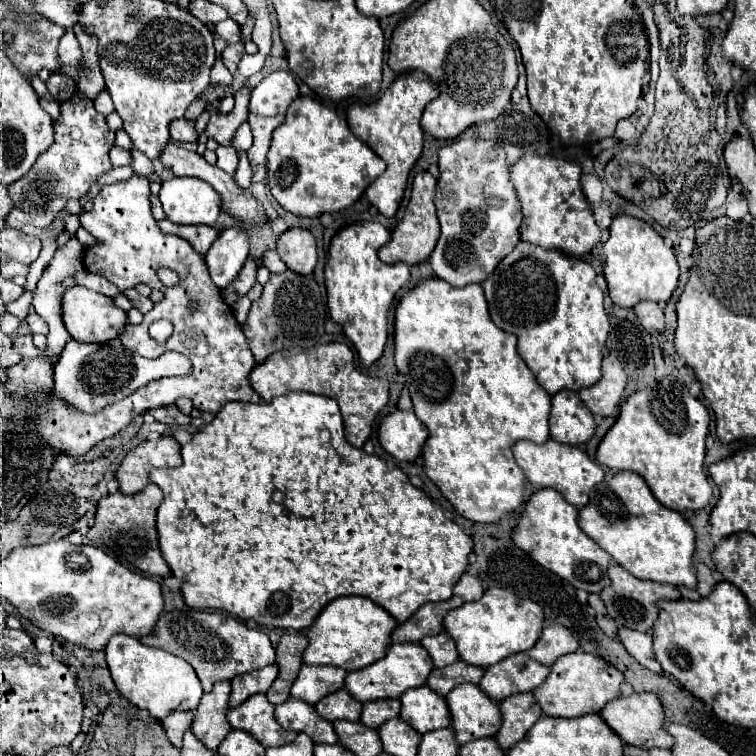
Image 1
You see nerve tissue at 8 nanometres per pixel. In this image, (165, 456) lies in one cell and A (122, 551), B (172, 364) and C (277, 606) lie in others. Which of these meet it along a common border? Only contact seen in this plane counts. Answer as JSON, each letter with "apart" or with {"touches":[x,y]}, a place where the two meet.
{"A":{"touches":[136,492]},"B":"apart","C":{"touches":[166,466]}}

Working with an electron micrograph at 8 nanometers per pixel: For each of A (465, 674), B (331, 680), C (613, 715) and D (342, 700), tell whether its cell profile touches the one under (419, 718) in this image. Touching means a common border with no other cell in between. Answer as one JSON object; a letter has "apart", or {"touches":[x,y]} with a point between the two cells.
{"A":{"touches":[433,691]},"B":"apart","C":"apart","D":"apart"}

